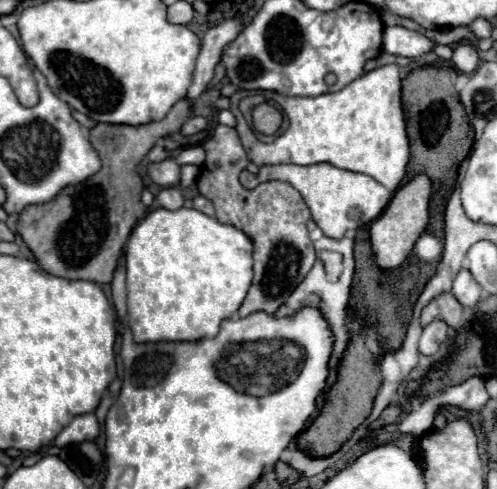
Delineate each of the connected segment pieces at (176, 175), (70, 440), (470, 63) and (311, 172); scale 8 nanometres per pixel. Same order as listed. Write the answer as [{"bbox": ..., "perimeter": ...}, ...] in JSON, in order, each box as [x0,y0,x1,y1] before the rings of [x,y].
[{"bbox":[148,158,180,188],"perimeter":[[[172,158],[162,160],[158,164],[150,164],[148,176],[162,188],[180,186],[180,164],[176,164]]]},{"bbox":[54,414,100,448],"perimeter":[[[82,414],[76,416],[54,440],[58,448],[64,448],[68,444],[80,444],[84,440],[94,440],[100,434],[100,426],[96,422],[94,414]]]},{"bbox":[452,46,480,72],"perimeter":[[[458,46],[458,48],[454,48],[452,62],[458,72],[474,72],[478,68],[480,58],[478,58],[478,52],[474,46]]]},{"bbox":[242,164,392,240],"perimeter":[[[280,164],[280,166],[260,168],[258,176],[250,176],[248,172],[242,174],[242,184],[248,190],[252,190],[260,182],[268,182],[268,180],[280,180],[280,182],[292,184],[302,194],[306,206],[312,212],[314,222],[322,228],[322,232],[328,238],[334,238],[334,240],[344,238],[348,230],[362,228],[366,224],[370,224],[372,220],[376,220],[376,216],[380,216],[380,212],[386,208],[388,200],[392,198],[392,192],[386,190],[374,178],[370,178],[366,174],[356,174],[350,170],[340,170],[332,164],[312,164],[312,166]]]}]

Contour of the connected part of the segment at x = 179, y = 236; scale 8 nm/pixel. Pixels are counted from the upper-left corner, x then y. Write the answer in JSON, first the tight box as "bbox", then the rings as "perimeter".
{"bbox":[126,208,252,342],"perimeter":[[[156,208],[136,224],[126,244],[128,324],[134,342],[192,342],[216,336],[220,322],[236,318],[252,284],[252,240],[238,228],[222,224],[194,208]]]}

